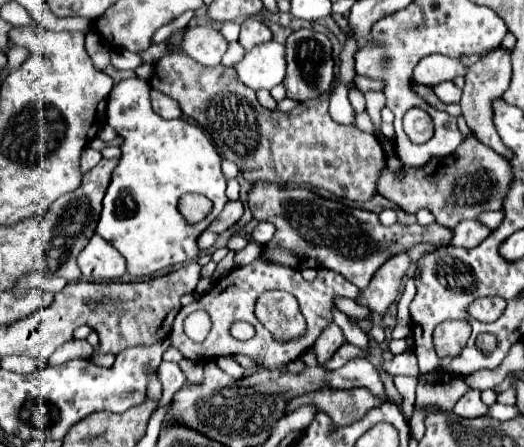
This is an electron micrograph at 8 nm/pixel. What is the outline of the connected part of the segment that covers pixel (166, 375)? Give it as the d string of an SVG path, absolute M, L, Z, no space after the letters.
M163 361L157 373L158 379L162 384L162 397L158 403L158 408L171 402L172 397L186 382L186 376L176 363Z

